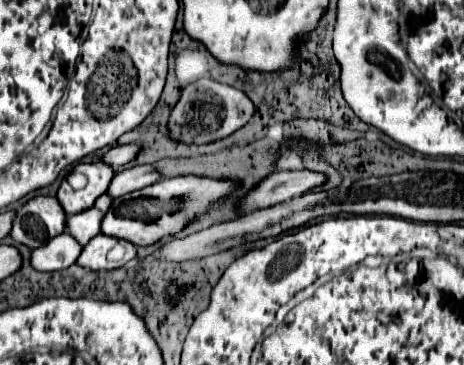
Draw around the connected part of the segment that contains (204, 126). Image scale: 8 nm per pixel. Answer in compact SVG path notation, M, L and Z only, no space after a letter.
M200 78L182 90L180 100L176 102L168 118L168 134L172 140L182 144L210 144L214 140L228 138L230 134L246 126L254 118L254 114L256 106L242 90L214 82L210 78Z

